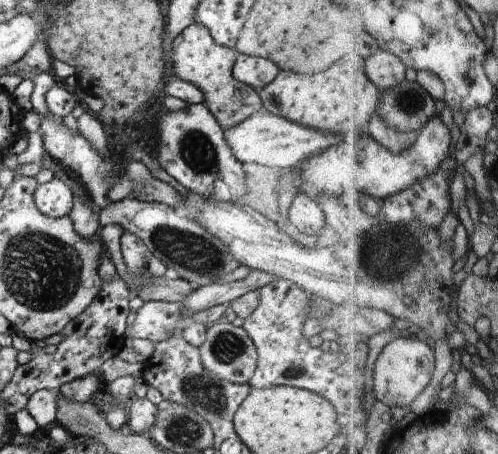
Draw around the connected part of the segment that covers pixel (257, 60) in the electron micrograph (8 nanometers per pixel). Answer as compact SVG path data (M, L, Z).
M239 53L233 64L232 74L239 83L258 91L269 85L277 77L279 70L271 60Z

